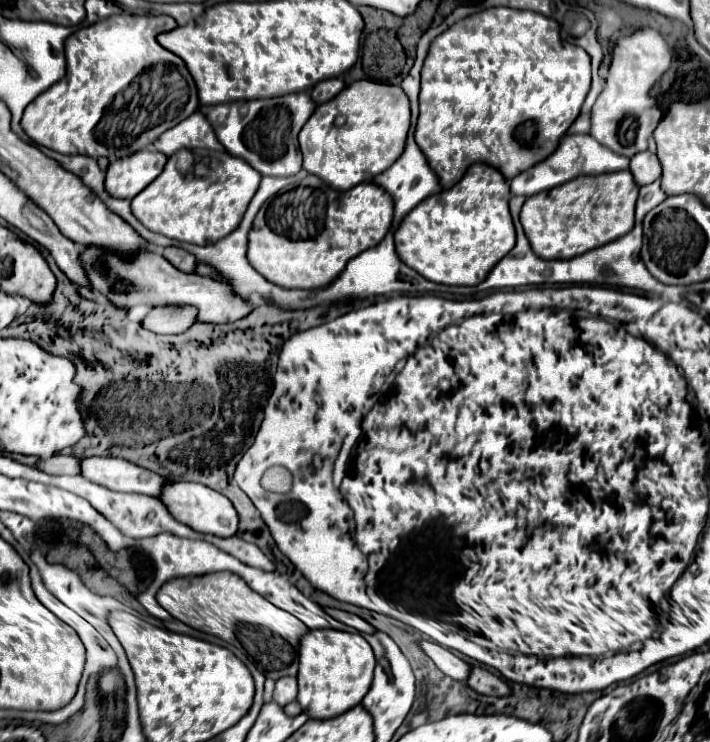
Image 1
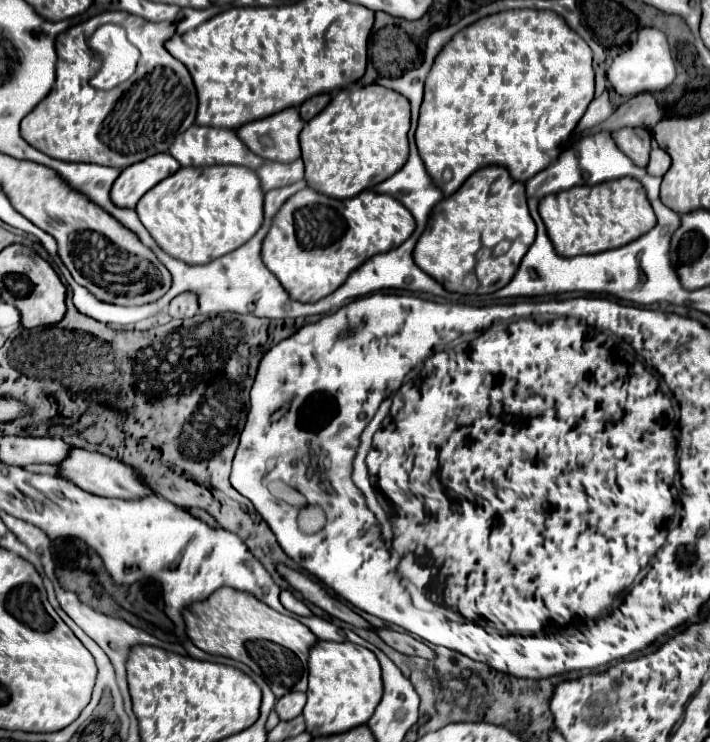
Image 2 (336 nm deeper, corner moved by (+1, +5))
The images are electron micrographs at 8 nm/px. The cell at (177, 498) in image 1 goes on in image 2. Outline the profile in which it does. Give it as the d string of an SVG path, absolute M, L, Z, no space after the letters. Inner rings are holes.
M72 447L70 453L66 455L66 461L62 461L62 465L58 465L62 479L78 485L80 489L86 489L88 493L100 495L100 497L124 497L124 499L134 499L134 497L144 497L150 495L152 491L142 483L142 479L136 475L134 477L134 469L124 465L122 461L116 461L112 457L106 457L102 453L96 451L88 451L88 449L78 449Z

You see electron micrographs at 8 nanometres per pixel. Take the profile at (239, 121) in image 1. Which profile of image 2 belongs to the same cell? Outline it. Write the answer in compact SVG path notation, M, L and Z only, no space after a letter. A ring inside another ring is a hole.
M292 107L252 121L240 127L236 133L256 155L270 161L292 163L300 157L298 135L302 127L304 123L300 119L300 113L296 107Z

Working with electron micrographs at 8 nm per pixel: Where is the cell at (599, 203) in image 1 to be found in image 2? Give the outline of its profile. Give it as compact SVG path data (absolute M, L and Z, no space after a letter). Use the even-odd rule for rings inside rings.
M632 177L604 181L594 187L574 187L540 201L540 217L546 225L554 249L562 257L588 255L624 247L642 237L656 225L654 209L646 197L646 189Z

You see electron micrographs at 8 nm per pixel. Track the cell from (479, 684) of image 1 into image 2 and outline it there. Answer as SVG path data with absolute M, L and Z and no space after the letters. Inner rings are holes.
M386 627L374 629L374 631L388 647L392 647L392 649L404 653L404 655L418 655L418 657L424 657L424 659L434 659L436 657L430 647L426 647L422 641L414 639L408 633L398 633L398 631L392 631L392 629L386 629Z

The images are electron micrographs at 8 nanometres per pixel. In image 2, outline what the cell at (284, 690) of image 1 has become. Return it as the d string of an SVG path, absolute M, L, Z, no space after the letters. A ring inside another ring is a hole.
M288 693L282 699L278 699L274 711L278 713L280 721L290 721L302 713L304 703L306 703L306 693Z

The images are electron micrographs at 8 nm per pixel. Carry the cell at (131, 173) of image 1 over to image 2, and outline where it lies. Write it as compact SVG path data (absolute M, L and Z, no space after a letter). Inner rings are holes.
M158 153L154 157L148 157L146 161L126 167L116 179L110 193L114 205L136 209L146 191L150 191L154 185L158 185L162 179L176 173L178 169L180 165L170 153Z

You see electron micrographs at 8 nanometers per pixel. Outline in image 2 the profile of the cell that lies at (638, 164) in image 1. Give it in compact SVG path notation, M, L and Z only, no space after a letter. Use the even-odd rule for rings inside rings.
M652 149L650 153L650 163L646 167L646 171L654 177L662 177L666 171L670 169L670 155L664 149Z

